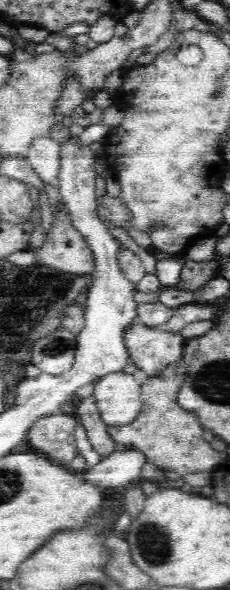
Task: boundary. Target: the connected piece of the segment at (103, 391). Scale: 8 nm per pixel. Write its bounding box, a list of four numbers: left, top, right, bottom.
[92,372,143,427]

